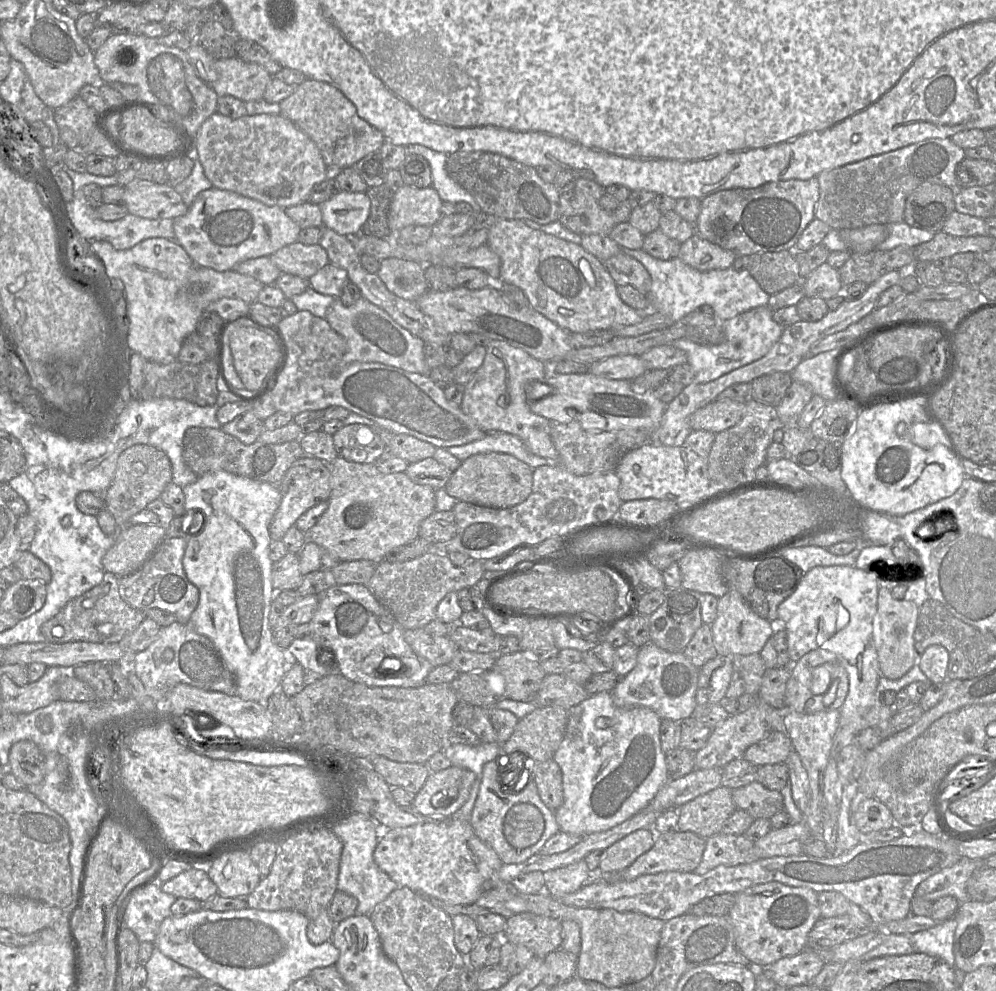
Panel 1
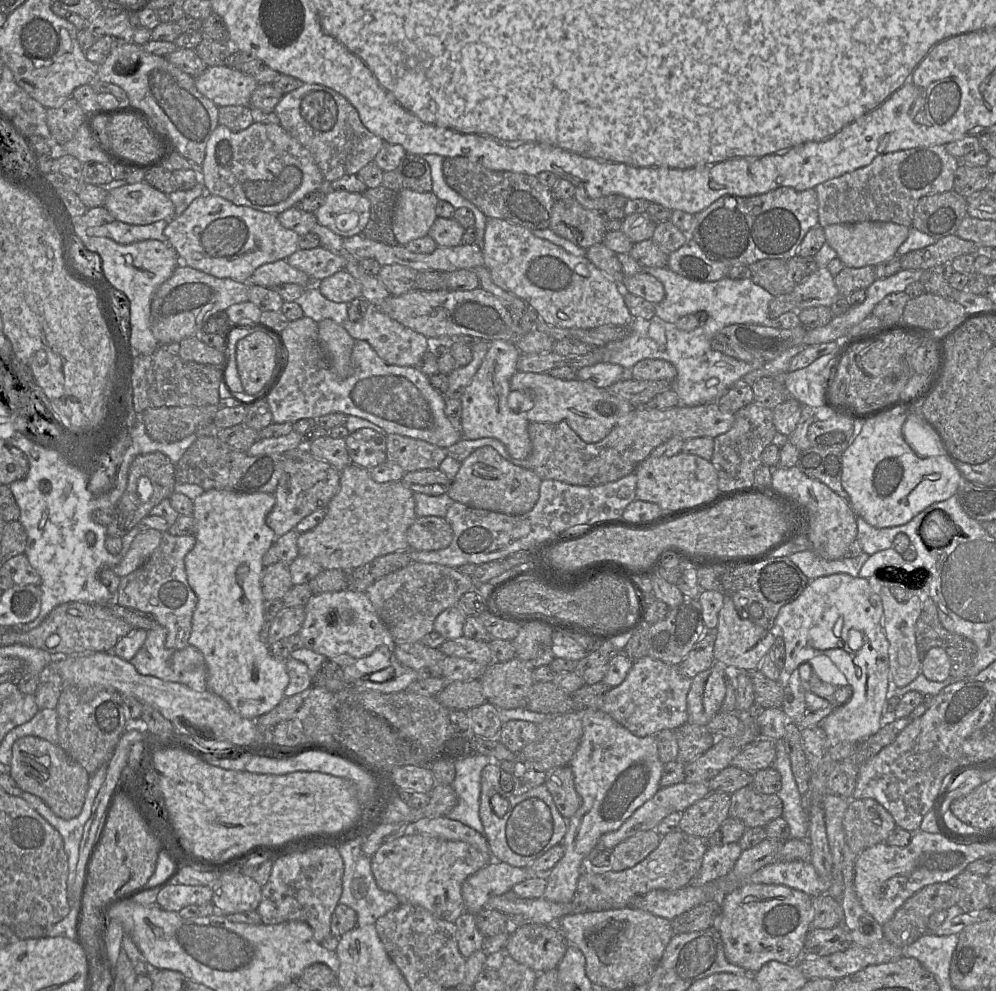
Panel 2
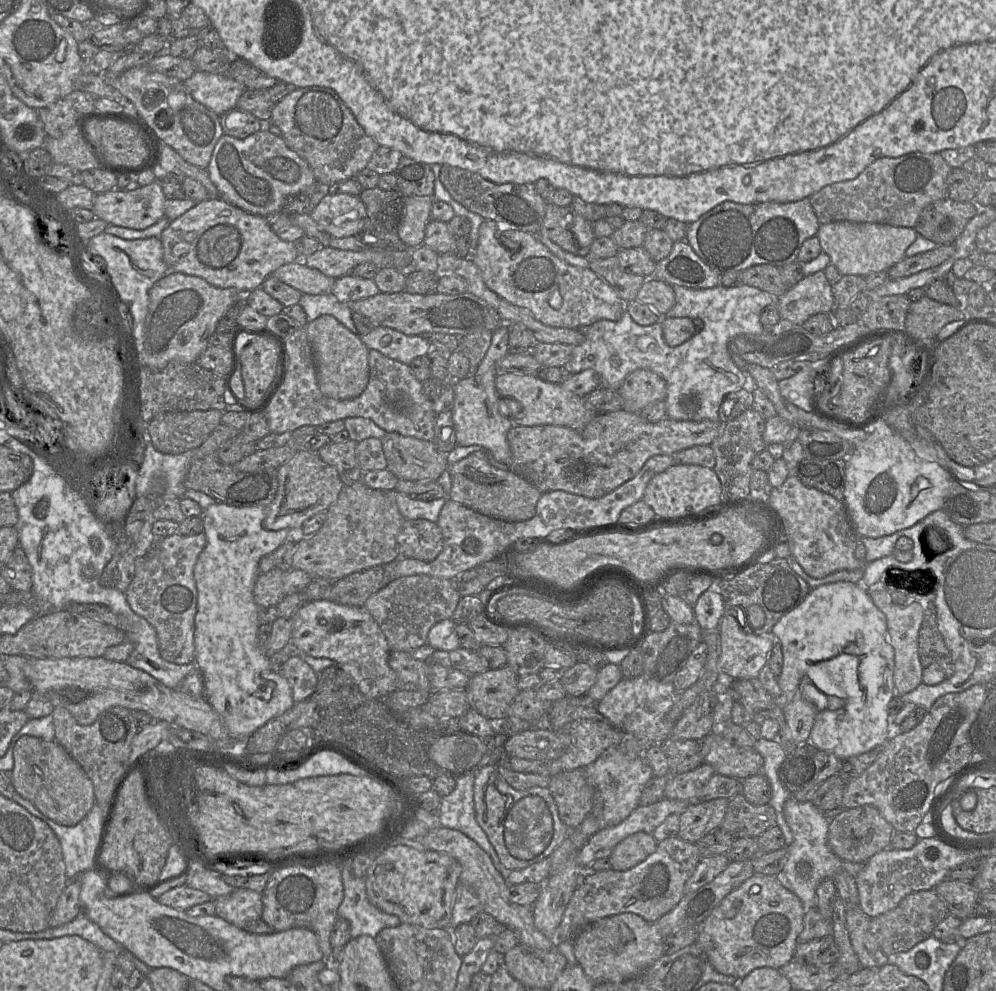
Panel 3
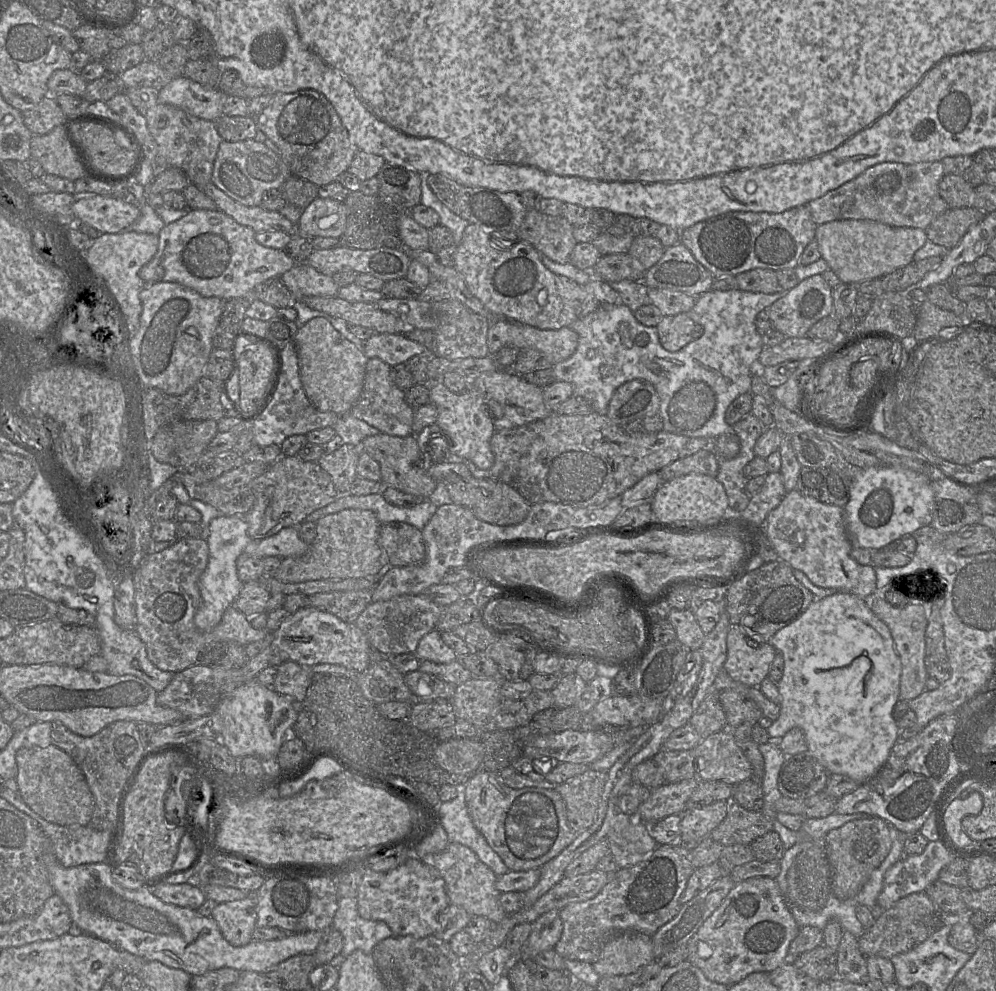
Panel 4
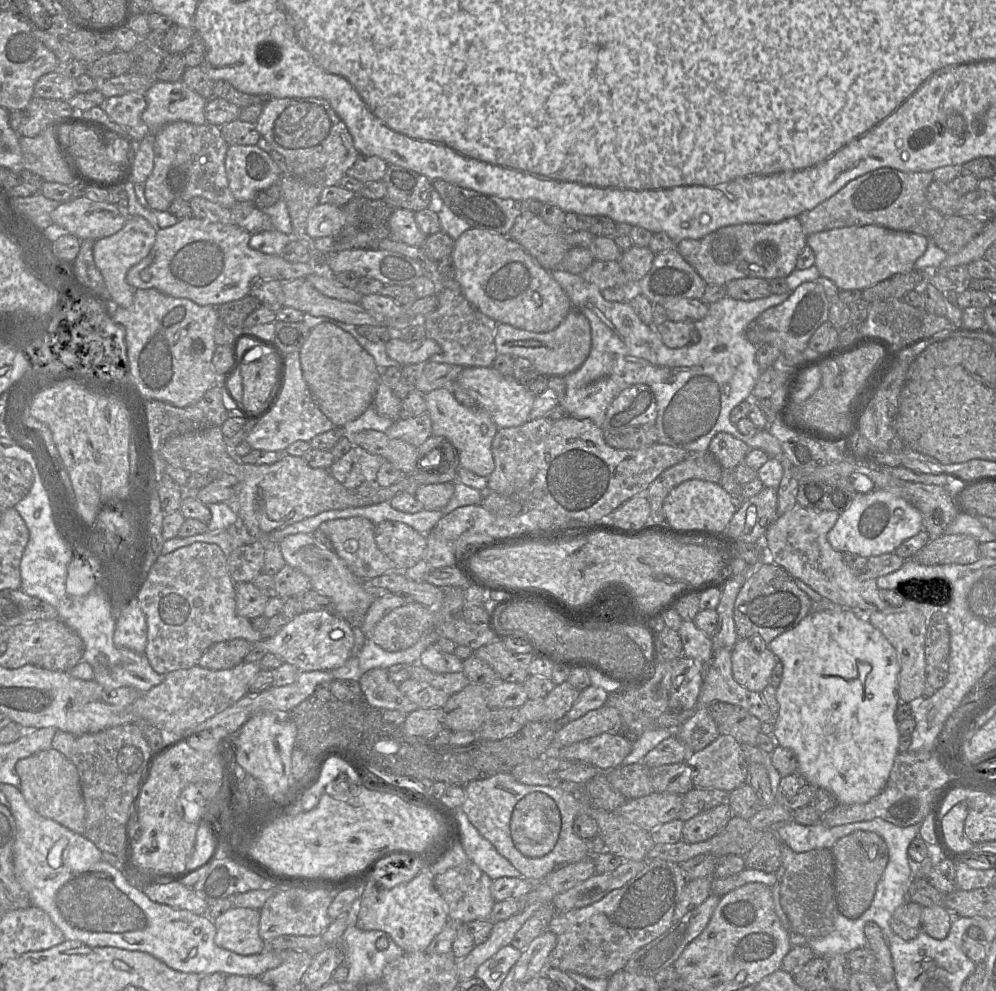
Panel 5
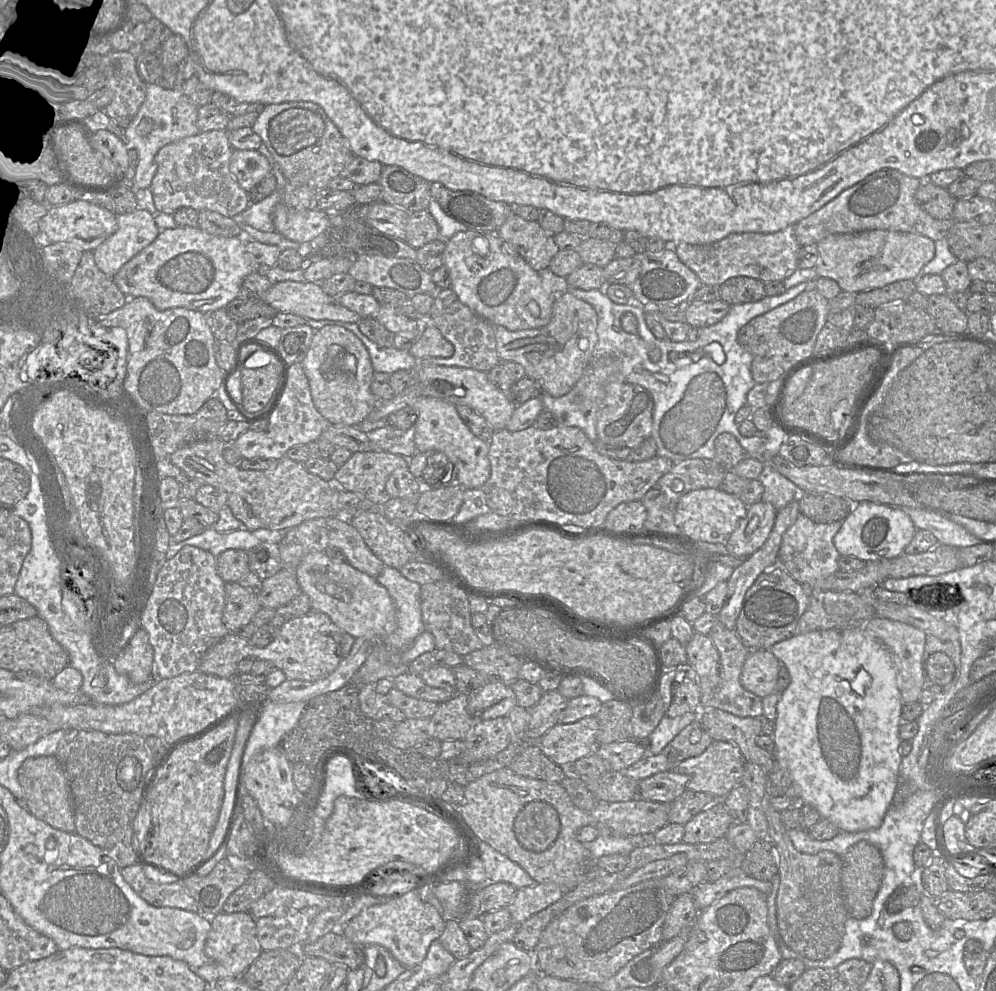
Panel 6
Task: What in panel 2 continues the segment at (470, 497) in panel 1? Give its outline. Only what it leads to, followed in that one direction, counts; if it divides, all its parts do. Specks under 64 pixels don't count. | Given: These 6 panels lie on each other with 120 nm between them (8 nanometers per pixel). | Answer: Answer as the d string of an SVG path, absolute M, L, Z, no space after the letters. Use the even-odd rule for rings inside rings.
M485 446L476 449L461 462L447 493L454 502L469 507L520 515L535 506L540 495L541 481L534 471L511 463L492 447Z

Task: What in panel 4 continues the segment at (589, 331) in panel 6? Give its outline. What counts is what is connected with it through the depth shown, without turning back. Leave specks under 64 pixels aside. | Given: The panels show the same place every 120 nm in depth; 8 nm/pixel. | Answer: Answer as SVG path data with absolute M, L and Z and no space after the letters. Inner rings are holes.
M505 318L496 319L490 328L490 342L493 343L493 355L503 348L515 346L522 349L535 349L543 352L555 365L568 359L577 349L579 336L570 326L557 330L540 329Z

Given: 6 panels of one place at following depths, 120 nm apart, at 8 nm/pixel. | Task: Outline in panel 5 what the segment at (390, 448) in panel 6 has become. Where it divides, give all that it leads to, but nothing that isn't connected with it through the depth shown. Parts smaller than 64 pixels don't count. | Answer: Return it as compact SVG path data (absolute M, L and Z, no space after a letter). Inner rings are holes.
M427 412L408 419L395 421L384 432L390 438L401 439L416 447L421 446L432 435L432 422Z

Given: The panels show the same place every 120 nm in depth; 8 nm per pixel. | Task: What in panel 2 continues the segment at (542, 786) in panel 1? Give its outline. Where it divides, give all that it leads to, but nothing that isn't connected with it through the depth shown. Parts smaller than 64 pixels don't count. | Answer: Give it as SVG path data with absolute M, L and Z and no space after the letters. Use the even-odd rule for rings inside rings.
M569 766L555 767L546 771L543 785L564 819L568 820L577 812L581 799L575 790L573 772Z

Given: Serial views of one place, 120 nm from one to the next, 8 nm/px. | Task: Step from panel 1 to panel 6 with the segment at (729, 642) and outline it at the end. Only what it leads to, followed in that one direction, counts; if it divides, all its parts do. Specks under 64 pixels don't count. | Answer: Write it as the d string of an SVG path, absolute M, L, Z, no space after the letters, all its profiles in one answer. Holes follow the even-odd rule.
M749 650L740 675L743 687L764 698L776 692L780 661L770 650Z

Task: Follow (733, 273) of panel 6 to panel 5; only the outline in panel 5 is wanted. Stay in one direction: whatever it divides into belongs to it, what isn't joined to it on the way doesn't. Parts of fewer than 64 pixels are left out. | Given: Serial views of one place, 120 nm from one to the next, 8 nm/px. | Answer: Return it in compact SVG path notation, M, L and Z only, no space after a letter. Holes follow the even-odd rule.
M797 216L772 223L742 223L721 227L699 239L675 241L675 248L697 271L706 284L726 285L729 281L746 277L760 277L770 280L787 277L794 269L799 254L807 245L807 234Z

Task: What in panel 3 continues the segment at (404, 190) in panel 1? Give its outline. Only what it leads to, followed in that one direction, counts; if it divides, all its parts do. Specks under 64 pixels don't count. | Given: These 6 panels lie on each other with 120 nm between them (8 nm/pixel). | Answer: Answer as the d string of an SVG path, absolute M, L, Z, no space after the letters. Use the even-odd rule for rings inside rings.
M433 196L404 197L399 238L413 250L423 244L427 223L431 220Z

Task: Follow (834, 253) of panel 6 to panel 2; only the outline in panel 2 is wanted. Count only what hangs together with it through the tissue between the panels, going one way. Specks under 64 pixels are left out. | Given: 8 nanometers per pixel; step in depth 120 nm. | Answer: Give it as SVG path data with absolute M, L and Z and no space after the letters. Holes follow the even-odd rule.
M893 222L838 223L823 229L826 243L836 251L846 267L876 266L893 258L909 234L909 227Z

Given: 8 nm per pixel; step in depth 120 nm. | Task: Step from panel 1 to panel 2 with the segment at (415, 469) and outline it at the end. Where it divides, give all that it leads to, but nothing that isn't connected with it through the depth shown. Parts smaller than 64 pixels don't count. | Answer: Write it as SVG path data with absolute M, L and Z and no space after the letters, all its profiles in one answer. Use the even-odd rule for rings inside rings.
M438 468L406 472L401 482L414 493L438 496L448 492L453 480Z

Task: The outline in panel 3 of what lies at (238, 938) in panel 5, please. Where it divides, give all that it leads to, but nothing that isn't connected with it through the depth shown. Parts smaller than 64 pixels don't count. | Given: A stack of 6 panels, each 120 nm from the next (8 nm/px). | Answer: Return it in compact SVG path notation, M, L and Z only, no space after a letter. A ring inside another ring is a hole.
M235 888L230 894L212 899L215 915L240 929L248 922L261 918L262 896L251 889Z

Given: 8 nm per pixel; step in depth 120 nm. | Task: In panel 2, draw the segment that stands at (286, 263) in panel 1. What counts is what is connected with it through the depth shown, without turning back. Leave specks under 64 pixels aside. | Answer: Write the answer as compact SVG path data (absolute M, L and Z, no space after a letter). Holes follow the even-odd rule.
M323 247L298 249L286 259L286 262L306 273L315 283L345 269L345 260Z

